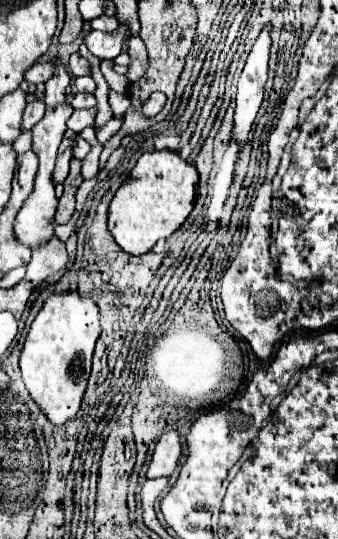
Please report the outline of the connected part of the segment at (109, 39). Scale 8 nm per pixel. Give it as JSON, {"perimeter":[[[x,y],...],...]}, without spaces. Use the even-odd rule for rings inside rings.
{"perimeter":[[[119,23],[119,27],[111,33],[107,33],[107,31],[89,31],[85,35],[85,45],[99,59],[115,59],[123,49],[123,41],[129,35],[131,35],[131,29],[125,23]]]}

